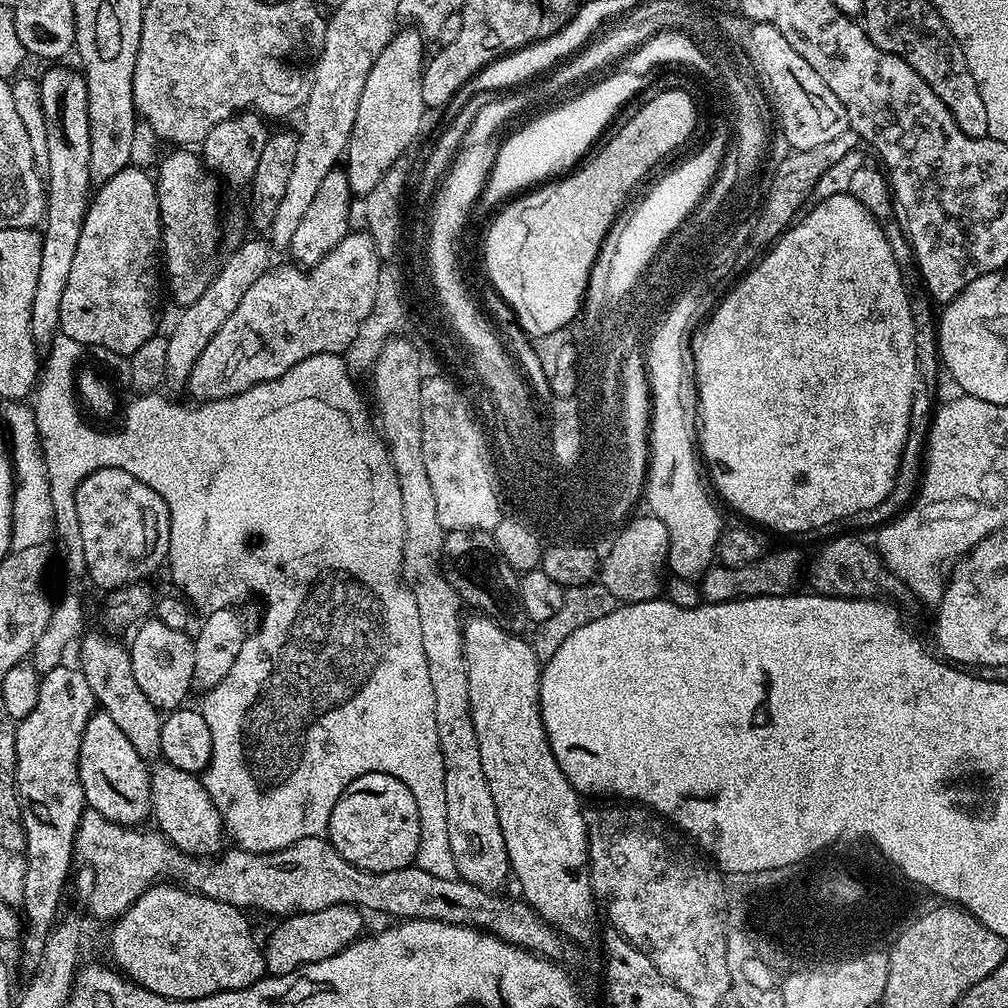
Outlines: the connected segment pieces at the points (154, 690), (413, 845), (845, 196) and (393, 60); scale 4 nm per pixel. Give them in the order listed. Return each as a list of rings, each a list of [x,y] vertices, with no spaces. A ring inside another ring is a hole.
[[[149,618],[135,629],[136,637],[130,643],[130,662],[134,670],[134,682],[138,682],[138,687],[142,689],[142,694],[150,698],[150,702],[155,708],[161,710],[179,709],[185,703],[188,692],[193,691],[192,679],[194,678],[194,646],[193,637],[188,632],[170,630],[166,622]]]
[[[381,772],[362,774],[354,782],[350,782],[350,786],[346,786],[338,802],[334,802],[326,839],[332,843],[334,850],[338,850],[338,854],[342,854],[342,858],[346,858],[346,862],[367,872],[389,872],[409,867],[418,854],[420,841],[420,819],[414,794],[405,784],[398,782],[398,778],[390,774]]]
[[[844,192],[811,205],[755,261],[754,267],[744,278],[717,306],[716,313],[709,318],[700,336],[700,345],[697,343],[694,348],[698,444],[702,449],[703,463],[707,471],[708,468],[712,471],[712,480],[721,498],[734,511],[741,512],[756,524],[765,524],[776,532],[812,532],[827,524],[839,525],[851,515],[870,510],[887,498],[905,459],[904,447],[908,441],[914,398],[914,318],[910,314],[906,277],[898,270],[894,250],[890,250],[890,242],[880,223],[873,218],[865,204],[858,202],[856,196]]]
[[[408,26],[405,32],[397,31],[382,54],[378,54],[370,78],[366,78],[366,86],[362,86],[362,98],[358,98],[358,114],[354,118],[354,130],[348,139],[346,153],[348,181],[357,197],[367,196],[378,182],[382,182],[382,174],[405,155],[404,151],[415,142],[424,124],[424,43],[425,37],[415,27]]]

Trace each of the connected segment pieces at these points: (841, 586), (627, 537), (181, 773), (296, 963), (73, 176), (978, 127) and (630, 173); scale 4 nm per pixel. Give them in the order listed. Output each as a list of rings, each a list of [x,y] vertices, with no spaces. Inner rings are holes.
[[[852,534],[828,540],[813,556],[806,568],[806,576],[821,596],[839,596],[841,600],[867,600],[879,597],[898,584],[892,571],[880,561],[875,547],[863,544]]]
[[[633,515],[615,533],[617,536],[613,538],[612,545],[610,545],[611,540],[607,545],[608,552],[606,548],[606,555],[598,571],[599,583],[604,584],[606,590],[610,590],[610,594],[616,596],[617,601],[629,604],[657,599],[666,584],[666,565],[668,563],[666,526],[662,526],[657,516],[643,515]]]
[[[167,762],[161,765],[161,768],[153,767],[150,772],[150,816],[153,821],[156,819],[155,827],[163,832],[164,837],[171,840],[180,852],[197,858],[217,855],[225,847],[226,829],[224,819],[220,817],[210,794],[204,789],[203,779],[195,772],[176,769]]]
[[[335,904],[313,912],[297,912],[279,921],[263,945],[264,967],[271,975],[285,976],[307,964],[322,962],[361,939],[365,931],[361,909],[354,904]]]
[[[60,66],[49,67],[52,69],[38,80],[42,114],[46,118],[46,146],[50,150],[42,221],[42,263],[38,269],[34,302],[30,306],[30,330],[40,350],[51,348],[52,339],[60,331],[62,294],[66,290],[66,278],[70,278],[70,269],[74,267],[74,253],[78,251],[78,238],[82,238],[82,226],[93,187],[90,178],[88,87],[75,67],[56,67]]]
[[[931,8],[926,12],[926,22],[932,24],[922,24],[922,32],[926,32],[924,38],[912,38],[912,40],[900,40],[898,36],[874,36],[876,38],[874,46],[902,58],[910,67],[942,98],[946,110],[958,122],[962,134],[970,138],[985,138],[988,136],[988,123],[986,122],[986,106],[982,102],[982,94],[978,94],[978,86],[966,66],[966,58],[960,49],[960,43],[952,36],[951,30],[944,25],[944,19]]]
[[[683,87],[680,88],[668,88],[665,92],[650,97],[608,141],[605,139],[599,145],[600,153],[589,164],[581,163],[575,170],[560,178],[565,180],[557,179],[555,182],[545,183],[513,199],[499,213],[501,216],[489,226],[488,237],[484,240],[484,248],[482,247],[487,279],[492,279],[498,296],[508,304],[519,327],[529,337],[554,334],[554,330],[566,328],[576,320],[574,318],[579,314],[580,306],[582,307],[591,268],[607,232],[625,207],[624,199],[635,190],[636,183],[663,156],[668,156],[675,148],[682,147],[691,138],[692,131],[697,130],[696,104],[691,93]],[[504,264],[508,264],[509,270],[516,275],[516,280],[504,280]]]

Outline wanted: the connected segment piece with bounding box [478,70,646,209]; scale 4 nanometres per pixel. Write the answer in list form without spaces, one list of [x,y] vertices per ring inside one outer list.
[[[629,70],[616,72],[613,76],[598,81],[593,88],[586,89],[581,96],[542,113],[537,120],[532,120],[525,128],[518,129],[504,145],[499,145],[492,172],[478,201],[479,207],[499,209],[509,198],[579,165],[582,160],[580,155],[592,143],[595,145],[601,139],[600,131],[615,118],[616,111],[635,92],[643,90],[644,83],[645,77]]]

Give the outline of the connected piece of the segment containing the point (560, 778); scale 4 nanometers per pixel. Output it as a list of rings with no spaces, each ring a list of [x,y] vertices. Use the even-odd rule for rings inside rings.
[[[472,614],[464,620],[464,657],[470,674],[470,706],[474,734],[478,734],[478,751],[482,754],[482,771],[486,774],[498,822],[502,826],[508,867],[514,880],[520,883],[519,895],[542,919],[556,925],[568,939],[587,946],[596,932],[597,903],[592,891],[592,878],[588,874],[588,827],[584,821],[585,809],[580,808],[581,797],[566,774],[562,774],[542,722],[542,662],[523,635],[507,632],[489,616],[479,614]]]

